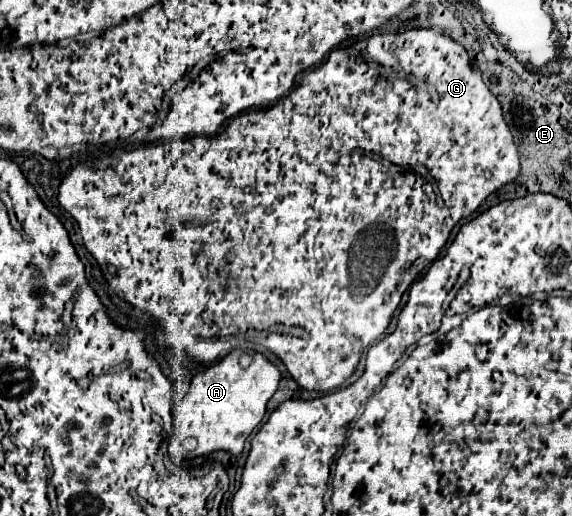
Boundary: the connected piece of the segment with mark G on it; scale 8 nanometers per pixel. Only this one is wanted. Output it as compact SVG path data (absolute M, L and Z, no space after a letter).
M410 29L402 33L374 33L350 47L334 49L320 67L302 75L300 85L290 91L290 95L268 109L238 115L216 135L192 135L132 151L114 151L104 159L78 163L62 179L58 203L78 221L84 247L98 261L112 291L128 305L152 315L164 327L159 343L172 351L176 361L183 363L188 357L190 361L209 364L222 353L232 351L236 339L250 331L268 331L276 325L302 327L308 333L306 339L270 333L264 339L265 348L282 359L288 373L302 389L332 391L356 371L364 349L388 329L402 295L414 279L436 261L454 225L472 215L490 193L512 183L518 173L518 149L502 117L500 101L482 81L482 73L466 49L444 33Z

